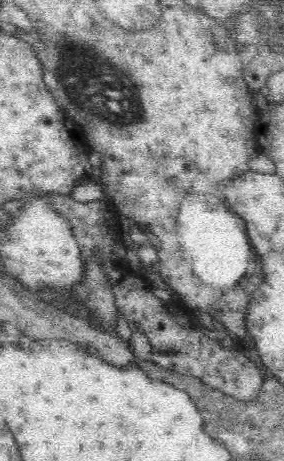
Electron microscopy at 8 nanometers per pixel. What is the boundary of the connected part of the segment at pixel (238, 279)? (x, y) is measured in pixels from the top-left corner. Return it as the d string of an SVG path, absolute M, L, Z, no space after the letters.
M203 194L185 196L177 216L177 230L181 236L181 246L193 258L194 275L209 287L225 291L225 288L247 284L253 276L257 258L251 252L243 220L225 210L217 200L205 198Z

